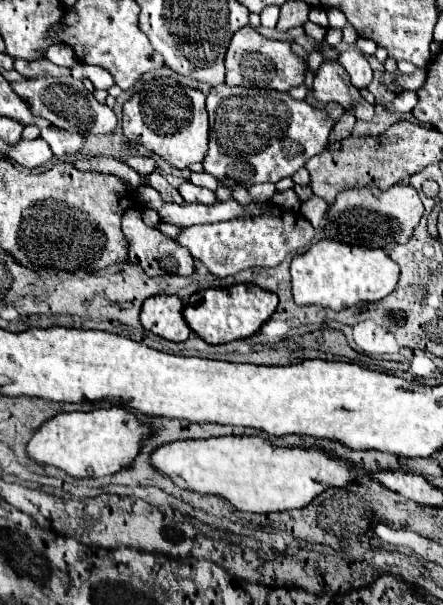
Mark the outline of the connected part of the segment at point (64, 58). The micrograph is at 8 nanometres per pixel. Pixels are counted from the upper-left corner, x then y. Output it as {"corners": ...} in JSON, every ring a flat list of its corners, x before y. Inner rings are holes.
{"corners":[[56,42,48,48,46,52,46,58,58,66,68,66,72,68,74,64,78,64,78,58,74,54,74,50,70,46,64,46,64,42]]}

